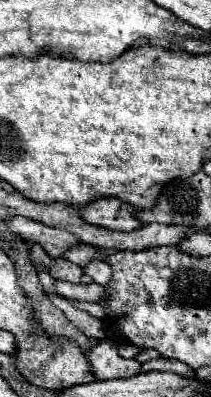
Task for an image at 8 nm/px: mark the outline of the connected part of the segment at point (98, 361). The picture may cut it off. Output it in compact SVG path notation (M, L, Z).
M101 341L89 351L89 367L95 379L119 379L141 373L141 363L135 359L123 359L117 353L117 345Z

